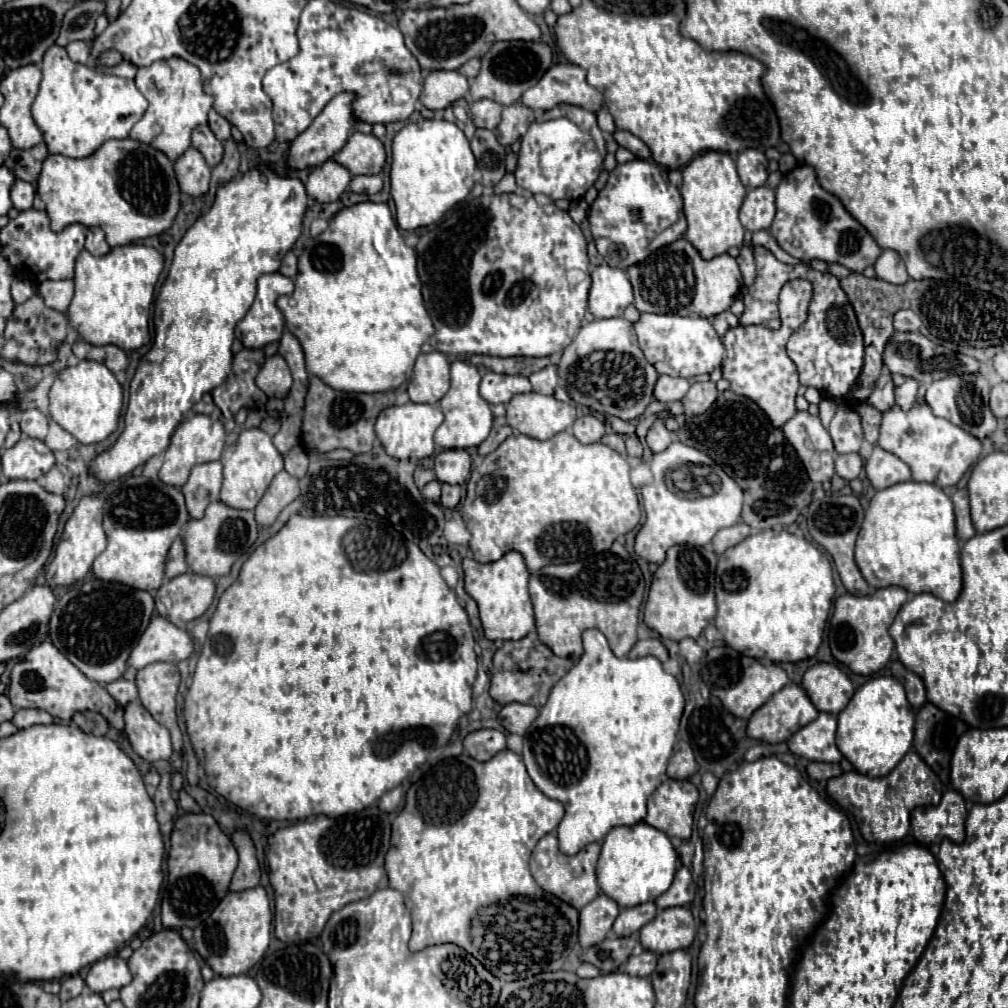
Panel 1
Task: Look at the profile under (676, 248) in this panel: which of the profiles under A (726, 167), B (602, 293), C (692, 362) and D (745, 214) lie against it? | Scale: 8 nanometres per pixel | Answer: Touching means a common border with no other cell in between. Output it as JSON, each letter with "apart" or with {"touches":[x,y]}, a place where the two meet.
{"A":{"touches":[698,250]},"B":{"touches":[631,285]},"C":{"touches":[676,314]},"D":"apart"}

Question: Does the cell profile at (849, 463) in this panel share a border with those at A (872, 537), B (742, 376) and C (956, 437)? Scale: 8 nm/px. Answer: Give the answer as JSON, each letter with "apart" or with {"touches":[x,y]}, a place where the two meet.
{"A":"apart","B":"apart","C":"apart"}

